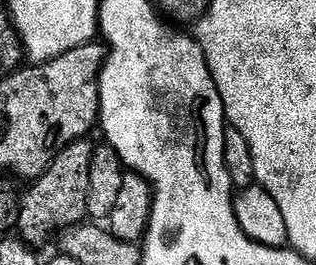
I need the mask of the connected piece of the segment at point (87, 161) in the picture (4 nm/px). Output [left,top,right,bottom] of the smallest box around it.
[17,139,95,245]

